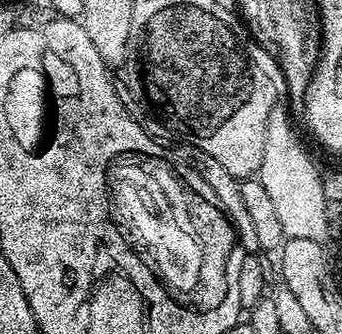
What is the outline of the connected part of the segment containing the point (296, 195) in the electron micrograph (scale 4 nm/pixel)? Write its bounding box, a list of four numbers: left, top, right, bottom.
[257,105,325,239]

